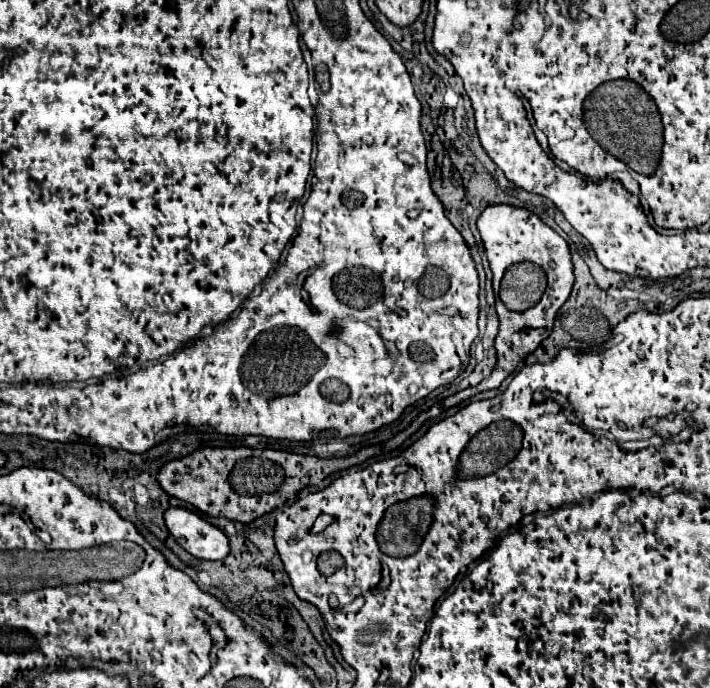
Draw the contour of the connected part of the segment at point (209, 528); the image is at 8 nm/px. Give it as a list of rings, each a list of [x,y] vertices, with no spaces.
[[[168,508],[164,520],[178,544],[200,560],[222,560],[230,552],[228,536],[188,508]]]

